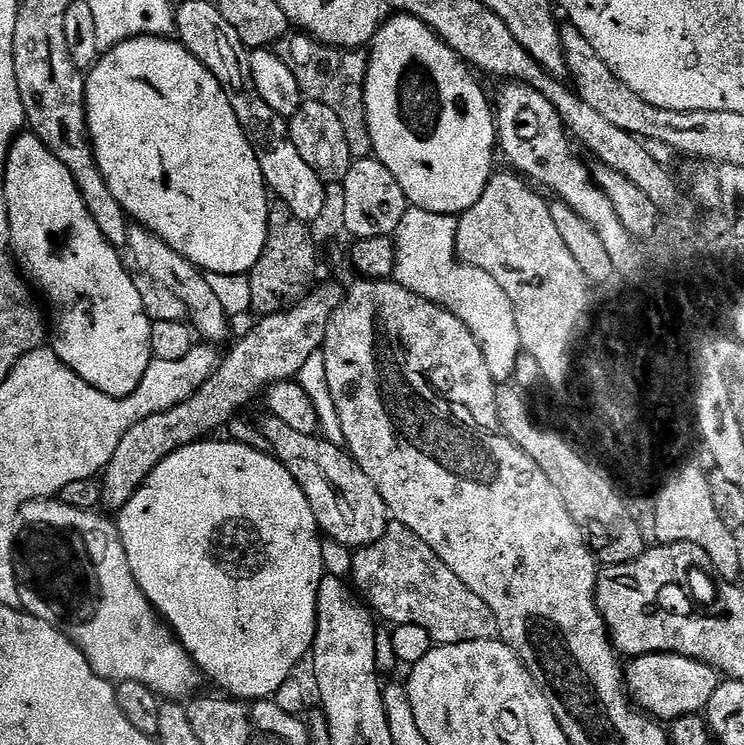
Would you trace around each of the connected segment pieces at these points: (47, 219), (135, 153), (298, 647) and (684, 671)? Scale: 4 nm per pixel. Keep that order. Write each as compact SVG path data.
M28 130L17 136L16 141L10 146L8 161L6 162L6 178L2 182L2 186L6 190L6 206L10 218L11 255L14 257L15 263L22 269L23 275L37 289L40 287L44 291L44 296L48 299L49 306L52 307L52 316L50 312L50 347L52 352L63 364L70 366L70 370L74 370L74 374L78 374L78 378L82 378L90 386L94 386L94 390L102 390L102 394L110 394L111 396L134 394L134 390L138 390L146 370L151 366L154 359L151 350L152 321L144 313L142 294L138 294L136 276L130 271L125 257L121 255L118 249L110 246L110 242L106 242L106 238L102 238L102 230L98 230L94 218L90 218L90 210L86 210L86 202L82 202L82 194L74 182L74 174L70 174L70 170L66 170L66 166L62 166L62 162L58 162L58 158L54 158L54 154L50 154L48 147L31 130Z
M135 36L107 49L92 65L84 81L84 105L98 170L129 221L162 238L205 274L251 273L266 246L270 189L218 78L179 39Z
M205 438L179 448L170 454L148 477L146 482L126 502L126 506L118 513L118 527L124 549L128 555L128 565L146 598L153 608L160 614L172 633L179 640L180 645L192 654L192 661L205 677L208 676L220 688L225 688L227 695L232 698L272 698L282 686L282 682L293 679L296 667L305 663L311 653L312 643L316 637L316 599L318 586L326 575L324 568L324 554L326 558L326 544L322 539L321 528L316 521L310 501L303 493L302 486L295 481L294 475L276 459L271 451L263 452L251 448L232 439Z
M669 652L629 659L624 668L624 686L632 703L660 722L671 722L695 712L703 713L710 698L714 698L714 690L718 690L721 679L720 673L706 662Z

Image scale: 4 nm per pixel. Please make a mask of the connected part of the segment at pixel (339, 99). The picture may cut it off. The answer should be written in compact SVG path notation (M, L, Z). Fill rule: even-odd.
M289 34L277 40L274 50L298 78L301 93L309 100L322 102L338 114L342 131L346 133L346 146L350 146L353 160L366 160L373 155L368 115L364 105L364 83L368 77L367 51L358 48L332 48L312 39L307 34Z

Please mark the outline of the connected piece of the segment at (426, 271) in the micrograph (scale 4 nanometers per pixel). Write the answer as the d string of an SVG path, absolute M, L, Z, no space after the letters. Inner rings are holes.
M409 207L394 234L396 265L392 271L395 283L452 312L474 334L484 351L493 380L508 382L522 357L516 311L502 286L486 270L471 268L456 254L457 221L450 216L436 216L421 208Z

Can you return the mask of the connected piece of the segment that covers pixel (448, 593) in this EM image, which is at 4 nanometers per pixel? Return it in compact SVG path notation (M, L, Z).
M389 523L377 541L351 553L351 562L350 580L355 591L381 621L389 620L392 626L422 626L437 645L491 640L497 635L496 619L490 606L470 591L466 582L462 582L414 530Z

